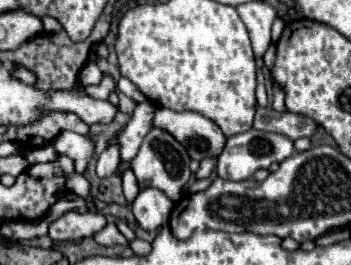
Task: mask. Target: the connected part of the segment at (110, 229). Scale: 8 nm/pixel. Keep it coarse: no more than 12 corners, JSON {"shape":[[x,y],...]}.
{"shape":[[107,224],[95,234],[95,240],[105,246],[129,244],[115,224]]}

